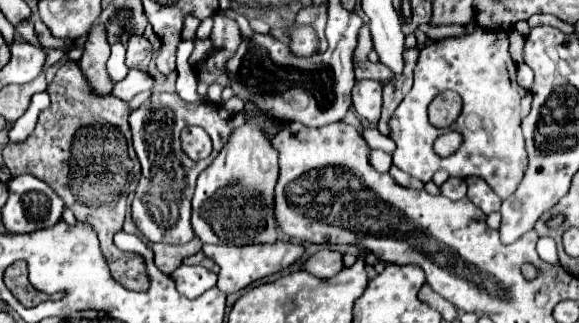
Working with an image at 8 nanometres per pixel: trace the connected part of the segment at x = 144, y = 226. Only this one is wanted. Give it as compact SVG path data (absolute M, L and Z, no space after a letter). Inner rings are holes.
M152 93L152 97L144 105L132 111L132 117L128 121L132 127L132 145L142 165L142 175L134 191L136 199L132 201L132 219L142 235L152 243L184 245L194 239L194 229L190 225L190 199L194 193L196 177L214 161L214 157L228 141L228 135L236 125L236 115L228 113L224 107L212 109L204 101L188 103L176 93ZM186 125L204 127L214 143L212 157L204 161L190 161L182 153L180 131Z

